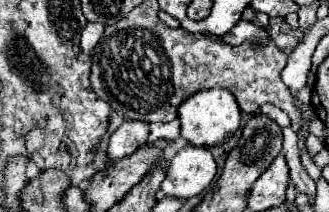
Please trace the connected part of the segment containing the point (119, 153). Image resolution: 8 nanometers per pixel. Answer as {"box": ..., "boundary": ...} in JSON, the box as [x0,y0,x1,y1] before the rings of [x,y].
{"box":[107,120,149,162],"boundary":[[[125,120],[109,138],[107,156],[111,162],[133,154],[141,144],[147,142],[149,124],[139,120]]]}

